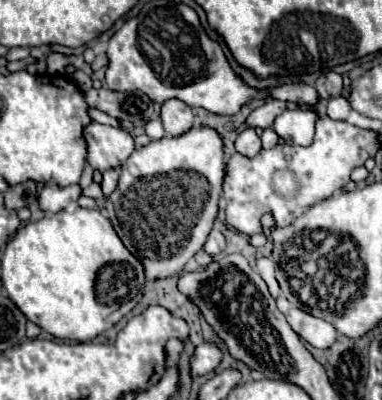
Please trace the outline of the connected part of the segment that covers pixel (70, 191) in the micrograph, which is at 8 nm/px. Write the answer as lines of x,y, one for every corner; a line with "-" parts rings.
79,184
60,188
57,185
46,185
39,193
39,209
43,213
63,211
69,203
76,202
82,194

